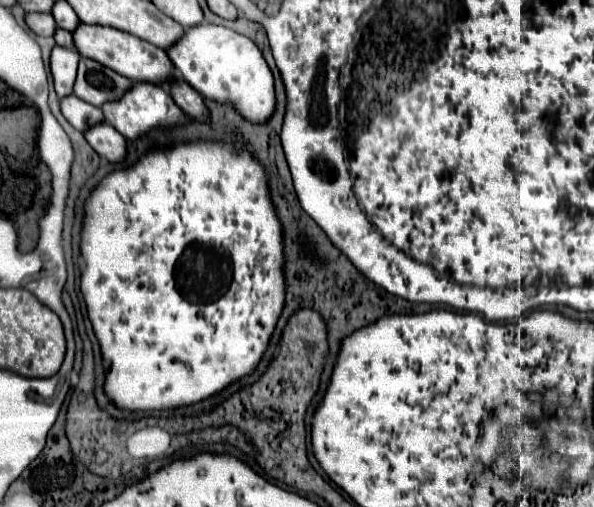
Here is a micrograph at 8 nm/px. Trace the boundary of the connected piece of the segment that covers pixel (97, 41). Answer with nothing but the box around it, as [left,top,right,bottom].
[73,23,173,83]

